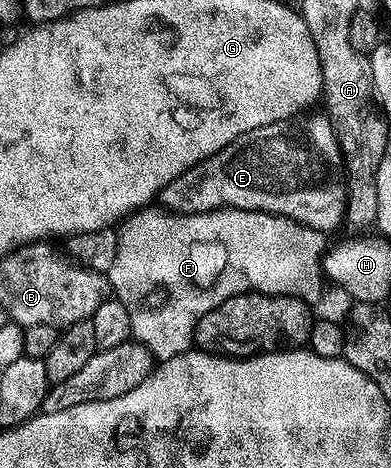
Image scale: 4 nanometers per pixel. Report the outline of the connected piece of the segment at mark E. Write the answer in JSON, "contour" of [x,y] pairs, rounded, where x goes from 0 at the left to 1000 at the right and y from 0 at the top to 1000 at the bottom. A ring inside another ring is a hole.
{"contour":[[[757,248],[752,252],[731,252],[729,256],[708,256],[708,265],[678,265],[647,282],[627,282],[627,291],[606,291],[606,299],[588,303],[575,318],[532,338],[527,346],[509,346],[494,359],[463,368],[463,376],[453,376],[453,385],[435,389],[409,410],[404,429],[442,457],[529,457],[540,449],[568,449],[573,444],[593,449],[665,449],[670,457],[703,457],[711,466],[747,466],[749,472],[770,476],[772,483],[788,483],[818,496],[857,491],[867,481],[875,485],[887,453],[887,410],[880,397],[882,372],[870,361],[872,331],[867,325],[867,301],[857,297],[857,280],[847,276],[834,259],[803,261],[801,254],[785,250]]]}

